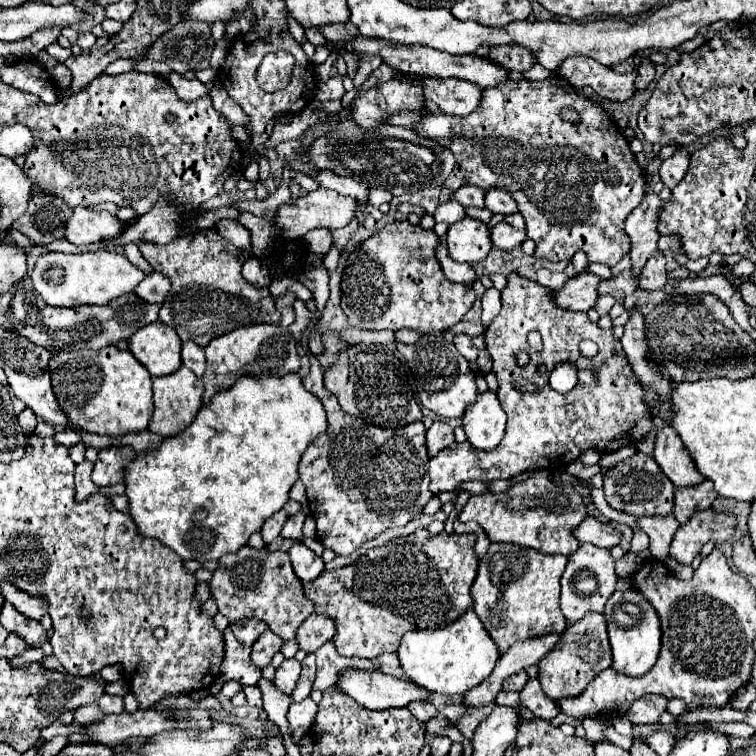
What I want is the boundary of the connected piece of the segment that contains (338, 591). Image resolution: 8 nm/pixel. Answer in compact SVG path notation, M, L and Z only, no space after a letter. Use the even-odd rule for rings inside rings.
M418 529L408 537L398 537L380 549L370 549L356 563L332 571L322 571L318 579L302 583L304 595L314 603L316 613L328 615L336 621L336 649L344 657L374 659L386 651L396 651L404 631L410 629L440 629L456 621L472 605L470 587L478 573L478 557L474 553L476 535L440 533L430 535L426 529Z

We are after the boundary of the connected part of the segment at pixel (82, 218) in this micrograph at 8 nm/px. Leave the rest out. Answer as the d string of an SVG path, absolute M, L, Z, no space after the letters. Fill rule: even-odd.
M76 207L72 211L72 217L66 223L64 239L74 245L86 245L94 247L100 245L104 239L112 239L120 235L124 229L124 223L120 223L110 213L98 213L92 207Z

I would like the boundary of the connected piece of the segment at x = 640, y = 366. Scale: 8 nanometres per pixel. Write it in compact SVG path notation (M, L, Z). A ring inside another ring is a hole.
M638 309L630 311L630 319L624 327L624 337L620 339L626 359L630 361L634 373L642 379L644 385L652 387L656 397L656 405L658 405L658 417L664 419L664 411L660 407L660 395L666 395L666 391L672 391L672 383L664 381L664 379L656 379L656 375L652 375L650 363L646 361L646 339L644 339L644 315Z

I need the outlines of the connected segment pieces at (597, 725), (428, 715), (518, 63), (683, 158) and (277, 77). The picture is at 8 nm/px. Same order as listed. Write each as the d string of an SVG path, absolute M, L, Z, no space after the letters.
M586 719L584 721L584 729L586 729L586 737L592 737L596 741L604 741L604 723L600 719Z
M412 703L412 707L408 707L408 709L420 723L428 723L432 717L438 715L438 711L432 703Z
M492 47L488 53L488 59L504 69L516 69L516 71L526 71L530 69L536 61L524 47Z
M676 149L672 157L664 159L660 165L660 179L662 183L672 189L676 187L676 183L682 181L682 177L686 175L690 167L690 153L686 149Z
M274 51L258 67L258 83L264 91L274 93L278 89L284 89L292 77L294 59L286 51Z

